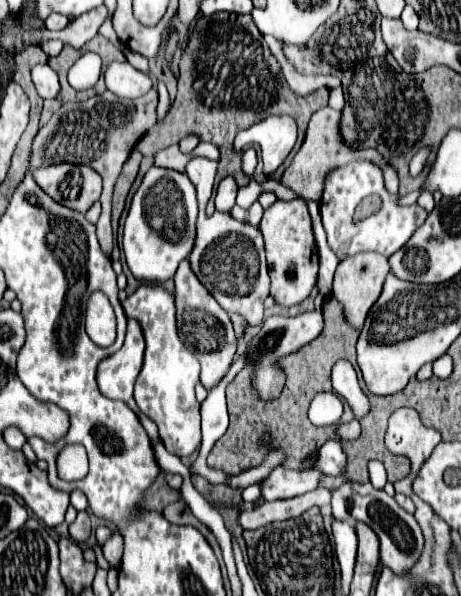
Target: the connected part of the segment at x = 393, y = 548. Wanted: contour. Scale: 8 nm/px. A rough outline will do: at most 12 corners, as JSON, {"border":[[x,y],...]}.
{"border":[[371,483],[331,491],[333,517],[367,523],[381,563],[405,573],[421,555],[415,517]]}

